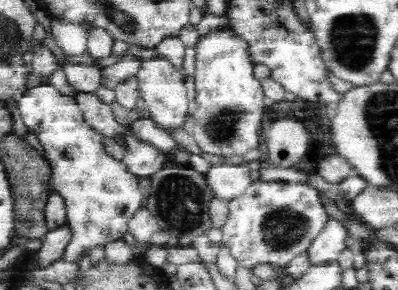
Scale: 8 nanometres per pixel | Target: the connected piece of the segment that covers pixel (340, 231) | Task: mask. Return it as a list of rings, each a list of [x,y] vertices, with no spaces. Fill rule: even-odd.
[[[328,219],[324,221],[318,235],[313,237],[312,243],[307,249],[312,264],[321,264],[330,260],[336,260],[341,251],[346,247],[348,237],[346,225],[339,220]]]

